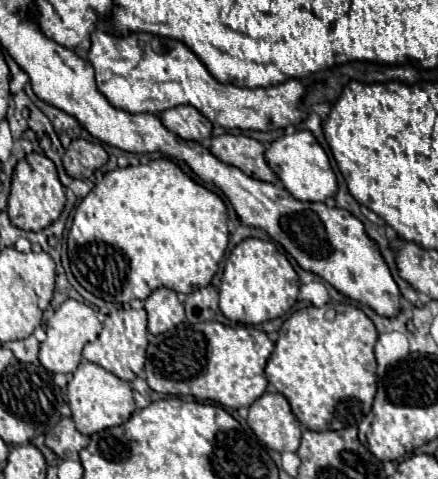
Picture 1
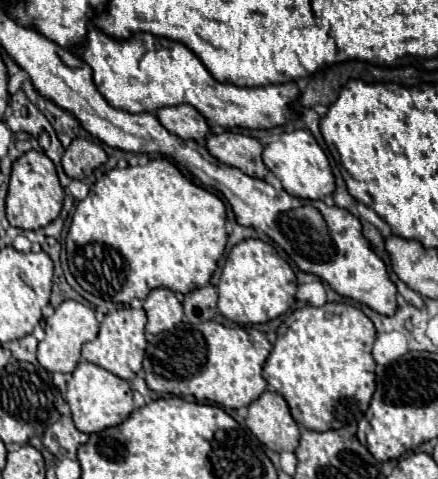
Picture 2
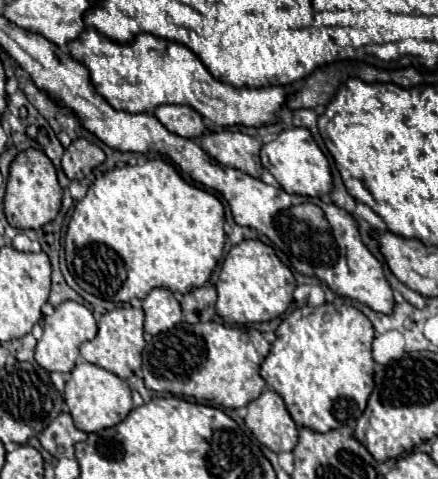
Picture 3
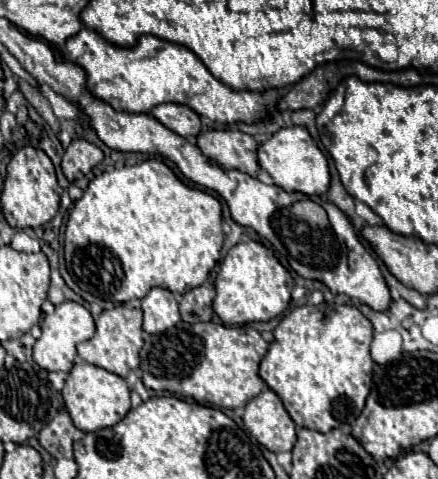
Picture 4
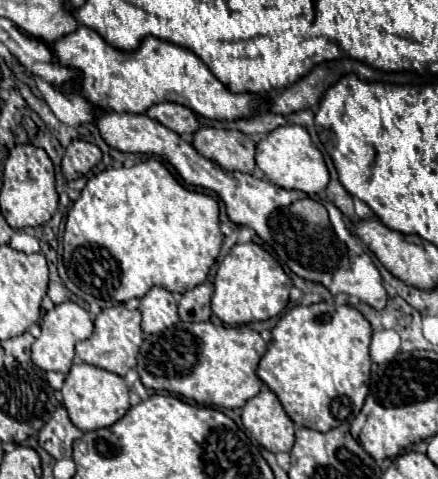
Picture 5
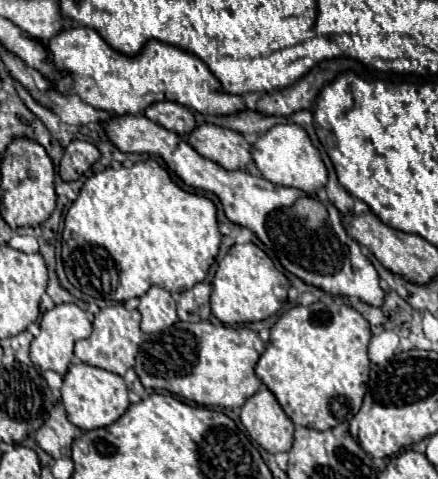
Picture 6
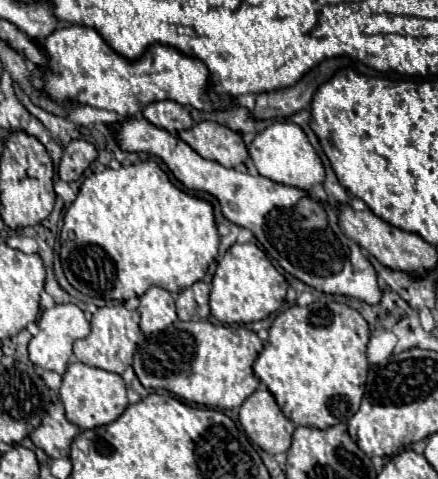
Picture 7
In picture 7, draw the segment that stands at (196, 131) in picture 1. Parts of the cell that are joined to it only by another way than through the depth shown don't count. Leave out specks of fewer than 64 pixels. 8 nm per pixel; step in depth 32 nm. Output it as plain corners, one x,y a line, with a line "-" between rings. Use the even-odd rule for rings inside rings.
172,100
148,104
144,108
142,116
148,118
152,124
156,124
172,134
180,134
180,132
190,130
194,126
190,110
178,102
172,102

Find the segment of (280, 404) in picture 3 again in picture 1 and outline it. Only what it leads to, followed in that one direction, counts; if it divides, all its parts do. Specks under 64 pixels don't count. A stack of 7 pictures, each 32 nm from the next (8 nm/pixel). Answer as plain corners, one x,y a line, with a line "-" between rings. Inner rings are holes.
266,392
262,394
252,406
250,406
250,414
248,414
248,426
252,428
252,432
272,450
278,452
296,452
300,446
300,438
302,438
302,428
298,418
292,414
292,408
288,404
288,400
278,394
278,392

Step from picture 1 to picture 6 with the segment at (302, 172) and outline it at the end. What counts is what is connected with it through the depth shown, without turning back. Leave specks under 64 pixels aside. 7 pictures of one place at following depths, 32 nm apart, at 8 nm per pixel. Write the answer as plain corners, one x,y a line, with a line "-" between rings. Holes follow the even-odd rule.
278,124
270,128
262,138
256,140
252,156
262,176
270,180
272,184
298,188
306,194
316,194
328,182
328,172
326,172
320,152
312,146
306,130
298,124

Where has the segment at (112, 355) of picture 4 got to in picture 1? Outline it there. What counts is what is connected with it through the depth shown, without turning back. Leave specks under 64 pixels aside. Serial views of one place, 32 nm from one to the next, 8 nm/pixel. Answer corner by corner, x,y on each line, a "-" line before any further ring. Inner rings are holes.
118,310
104,320
104,330
100,336
84,346
84,358
106,368
114,376
132,382
136,376
144,372
144,358
148,348
148,328
146,328
146,312
144,310

